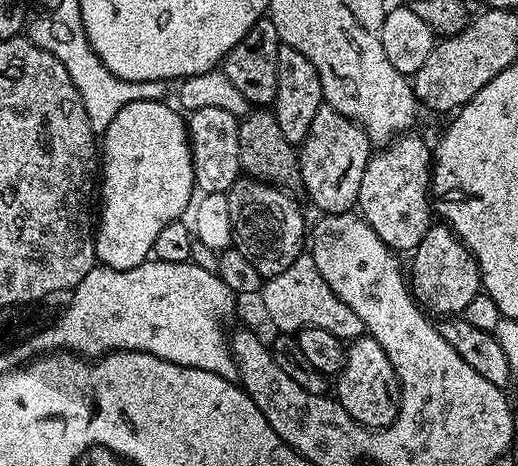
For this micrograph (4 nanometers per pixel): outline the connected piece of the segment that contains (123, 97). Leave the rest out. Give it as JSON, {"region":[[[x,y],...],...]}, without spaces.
{"region":[[[78,23],[72,25],[35,25],[29,29],[31,42],[41,51],[49,51],[53,59],[57,59],[65,71],[69,71],[69,79],[73,79],[73,87],[81,95],[81,103],[85,103],[85,111],[89,115],[89,123],[96,135],[101,135],[113,123],[113,115],[125,107],[125,103],[134,101],[162,101],[165,89],[162,81],[126,81],[109,71],[105,63],[93,51],[89,39],[85,35],[85,27]]]}

